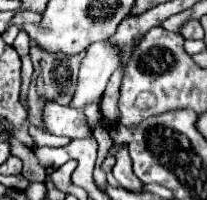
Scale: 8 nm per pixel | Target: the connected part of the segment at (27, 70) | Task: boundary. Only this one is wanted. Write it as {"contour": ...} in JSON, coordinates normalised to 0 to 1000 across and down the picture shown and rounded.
{"contour":[[[140,275],[101,285],[106,335],[101,335],[101,385],[106,385],[106,425],[101,425],[101,465],[97,465],[97,515],[111,525],[126,555],[135,555],[130,535],[130,460],[150,410],[150,385],[159,365],[159,320]]]}

